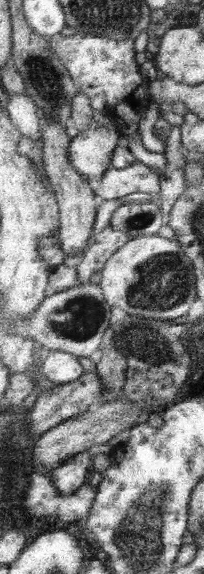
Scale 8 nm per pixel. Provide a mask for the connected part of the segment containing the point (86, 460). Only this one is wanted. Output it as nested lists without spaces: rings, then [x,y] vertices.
[[[89,451],[80,452],[51,473],[53,484],[63,496],[71,496],[88,483],[93,456]]]

